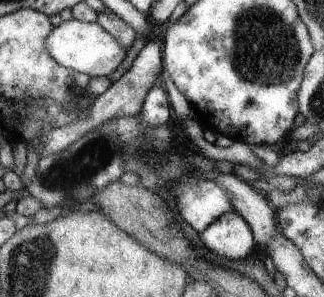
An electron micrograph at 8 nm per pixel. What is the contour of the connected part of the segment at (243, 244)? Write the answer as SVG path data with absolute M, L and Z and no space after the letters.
M235 210L199 233L203 246L225 260L247 260L253 254L256 239L252 227Z

